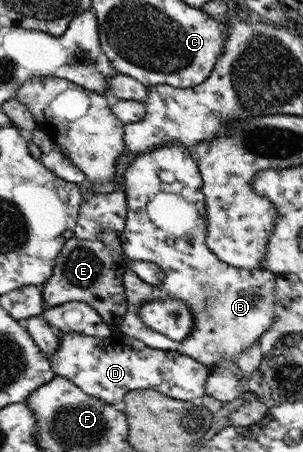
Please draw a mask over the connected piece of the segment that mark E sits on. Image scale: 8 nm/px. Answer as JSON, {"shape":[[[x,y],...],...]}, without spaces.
{"shape":[[[71,237],[67,240],[54,267],[54,275],[41,286],[43,302],[47,307],[69,304],[73,301],[87,302],[101,315],[103,321],[116,328],[129,312],[129,298],[125,286],[126,266],[117,251],[100,242],[98,239],[84,240],[83,238]]]}

